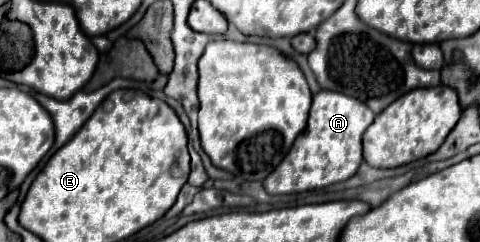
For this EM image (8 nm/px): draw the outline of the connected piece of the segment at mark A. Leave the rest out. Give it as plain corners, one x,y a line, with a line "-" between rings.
320,90
312,98
308,126
294,140
282,164
266,176
264,190
268,194
298,194
348,180
362,164
362,134
372,120
374,112
370,112
370,108
360,100
340,92

